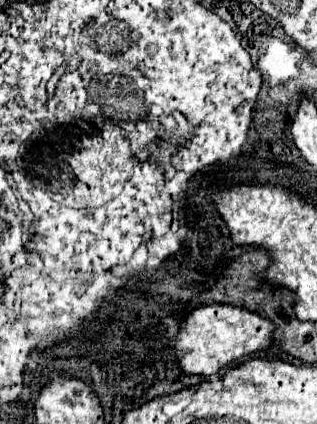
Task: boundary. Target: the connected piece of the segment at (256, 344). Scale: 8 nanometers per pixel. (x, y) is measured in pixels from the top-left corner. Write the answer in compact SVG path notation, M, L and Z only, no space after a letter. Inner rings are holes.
M203 305L199 309L193 309L185 321L181 323L179 337L173 341L173 351L179 359L179 365L183 373L187 375L215 375L223 367L241 361L243 357L249 357L255 351L265 351L273 345L273 333L277 325L261 317L255 311L249 311L245 307L235 305Z

